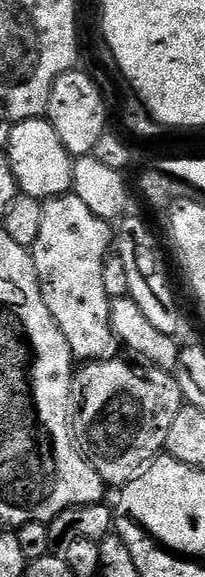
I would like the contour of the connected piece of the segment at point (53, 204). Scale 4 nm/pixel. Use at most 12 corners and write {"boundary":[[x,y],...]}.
{"boundary":[[42,201],[31,253],[74,359],[118,357],[103,286],[114,227]]}

